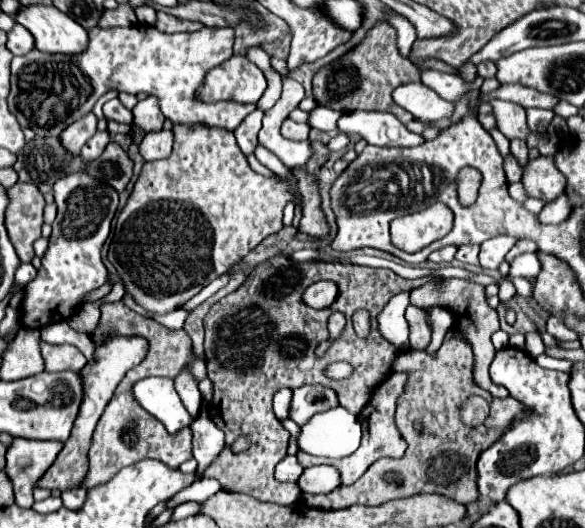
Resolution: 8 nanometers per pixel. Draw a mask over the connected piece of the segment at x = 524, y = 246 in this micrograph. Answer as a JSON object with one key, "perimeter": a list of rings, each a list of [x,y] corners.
{"perimeter":[[[519,239],[517,241],[517,245],[505,255],[505,259],[507,261],[511,261],[513,257],[517,257],[517,255],[521,255],[521,253],[533,253],[533,251],[537,251],[537,243],[533,243],[531,239],[529,241],[525,241],[525,239]]]}

